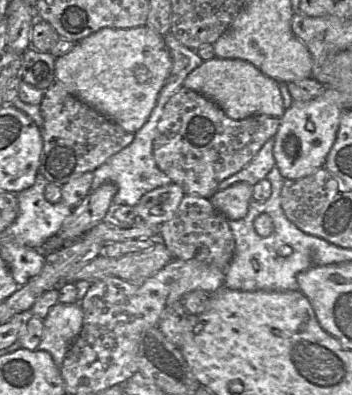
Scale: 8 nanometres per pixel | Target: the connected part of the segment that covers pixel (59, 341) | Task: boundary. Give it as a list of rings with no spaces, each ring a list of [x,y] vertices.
[[[57,303],[44,319],[44,333],[38,350],[49,352],[59,368],[82,330],[83,316],[80,304]]]

